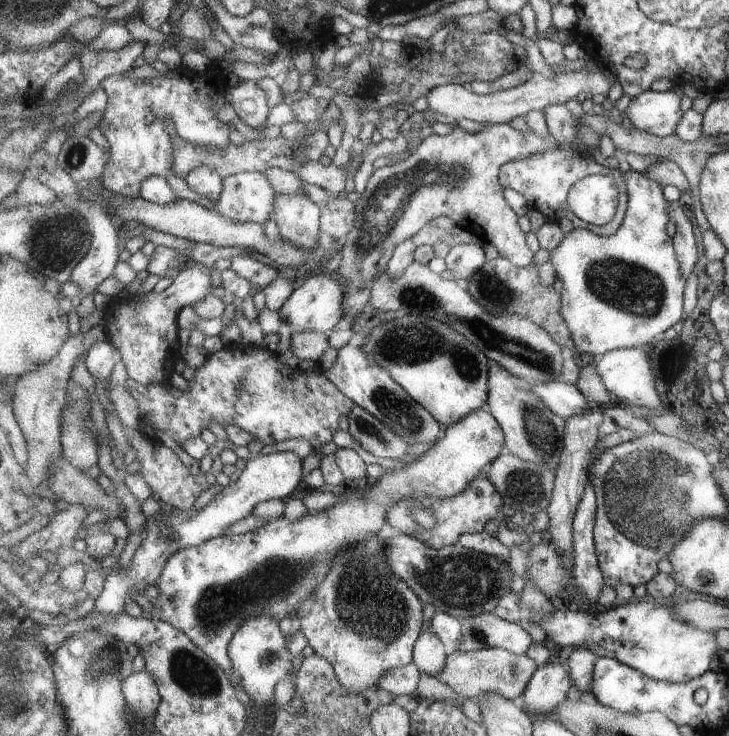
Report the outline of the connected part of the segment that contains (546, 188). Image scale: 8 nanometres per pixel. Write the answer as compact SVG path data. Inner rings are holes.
M551 149L545 152L535 152L535 154L520 156L508 162L500 172L500 181L505 189L511 188L522 194L527 200L527 208L540 212L547 222L558 223L561 218L568 218L575 229L589 229L598 235L611 236L619 232L621 224L624 223L626 211L628 210L629 194L625 176L619 169L602 166L592 157L581 158L577 151L567 152L567 150ZM591 175L608 175L615 178L617 187L620 190L620 205L618 206L615 218L604 224L603 228L594 224L587 224L578 216L573 214L569 208L570 190L583 178Z

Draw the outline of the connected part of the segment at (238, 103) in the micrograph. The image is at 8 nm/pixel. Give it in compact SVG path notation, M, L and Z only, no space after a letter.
M242 80L238 86L232 85L232 88L226 91L225 98L233 106L237 116L252 128L261 129L267 124L269 118L269 104L267 104L267 95L262 86L257 85L258 80Z

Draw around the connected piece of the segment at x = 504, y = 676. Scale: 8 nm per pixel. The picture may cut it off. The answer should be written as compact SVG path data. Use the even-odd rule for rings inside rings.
M484 648L479 652L450 652L445 668L437 678L451 686L461 696L475 698L483 692L497 692L505 698L518 701L537 672L537 662L526 655L518 655L504 648Z

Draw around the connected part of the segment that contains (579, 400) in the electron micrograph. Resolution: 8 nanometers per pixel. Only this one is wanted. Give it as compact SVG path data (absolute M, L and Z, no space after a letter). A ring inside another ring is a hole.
M549 381L534 382L534 385L529 384L529 388L539 400L547 404L549 410L553 410L553 414L562 416L563 419L583 414L595 406L595 402L575 385Z

